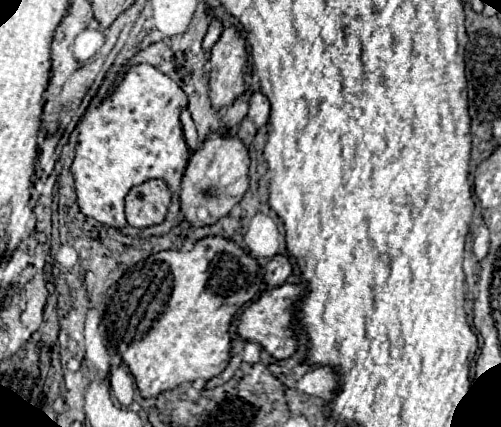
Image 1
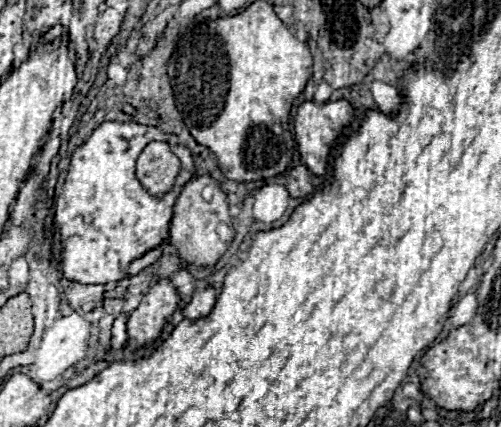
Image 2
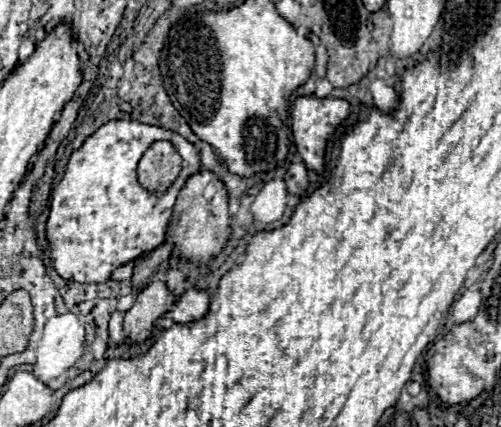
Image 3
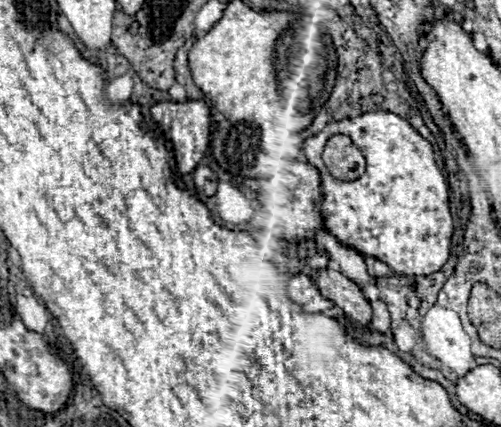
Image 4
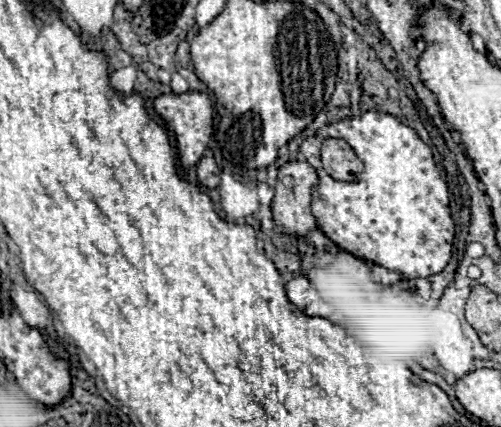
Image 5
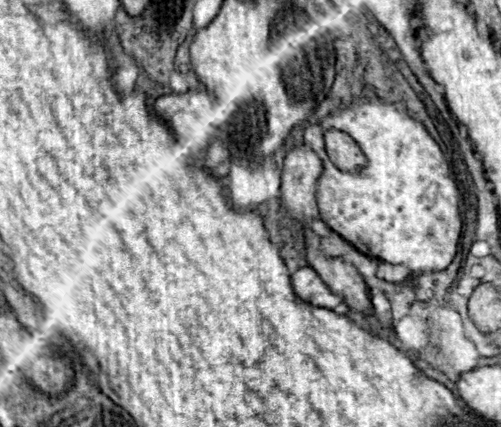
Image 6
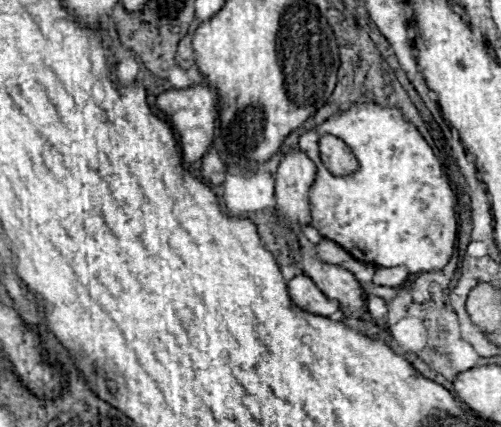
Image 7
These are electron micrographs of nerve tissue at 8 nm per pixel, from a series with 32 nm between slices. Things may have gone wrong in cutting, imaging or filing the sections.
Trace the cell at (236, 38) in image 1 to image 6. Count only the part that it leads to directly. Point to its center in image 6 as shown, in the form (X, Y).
(344, 279)

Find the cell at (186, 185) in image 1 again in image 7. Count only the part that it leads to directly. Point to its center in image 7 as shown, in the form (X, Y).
(296, 173)

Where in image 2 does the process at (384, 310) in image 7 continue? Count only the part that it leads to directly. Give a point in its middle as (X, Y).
(119, 327)

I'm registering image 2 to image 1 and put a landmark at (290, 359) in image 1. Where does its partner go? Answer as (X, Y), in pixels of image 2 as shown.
(356, 108)

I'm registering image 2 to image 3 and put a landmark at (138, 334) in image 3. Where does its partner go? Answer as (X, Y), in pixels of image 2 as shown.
(143, 331)

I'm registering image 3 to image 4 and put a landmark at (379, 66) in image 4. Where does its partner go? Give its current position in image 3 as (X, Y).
(120, 71)

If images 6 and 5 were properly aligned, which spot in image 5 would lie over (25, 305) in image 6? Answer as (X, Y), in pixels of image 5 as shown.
(29, 302)

